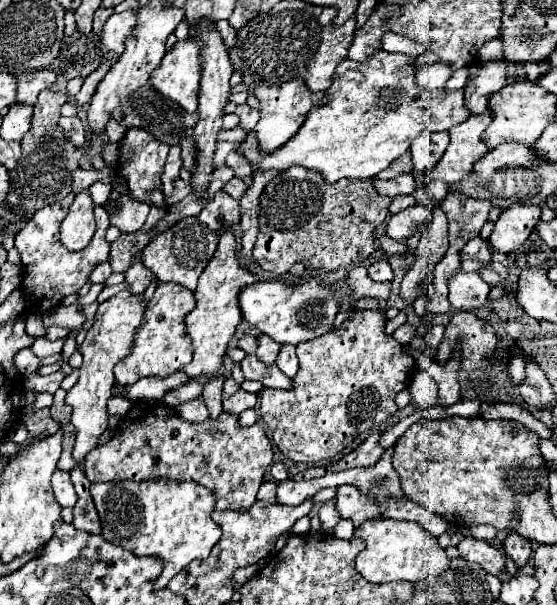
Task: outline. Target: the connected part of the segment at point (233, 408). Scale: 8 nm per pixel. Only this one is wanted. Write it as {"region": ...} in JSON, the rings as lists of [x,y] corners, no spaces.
{"region":[[[240,388],[236,394],[232,394],[230,398],[222,400],[222,404],[224,404],[224,412],[240,416],[244,410],[254,408],[256,400],[258,400],[258,394],[250,394],[250,392],[246,392],[246,390]]]}

